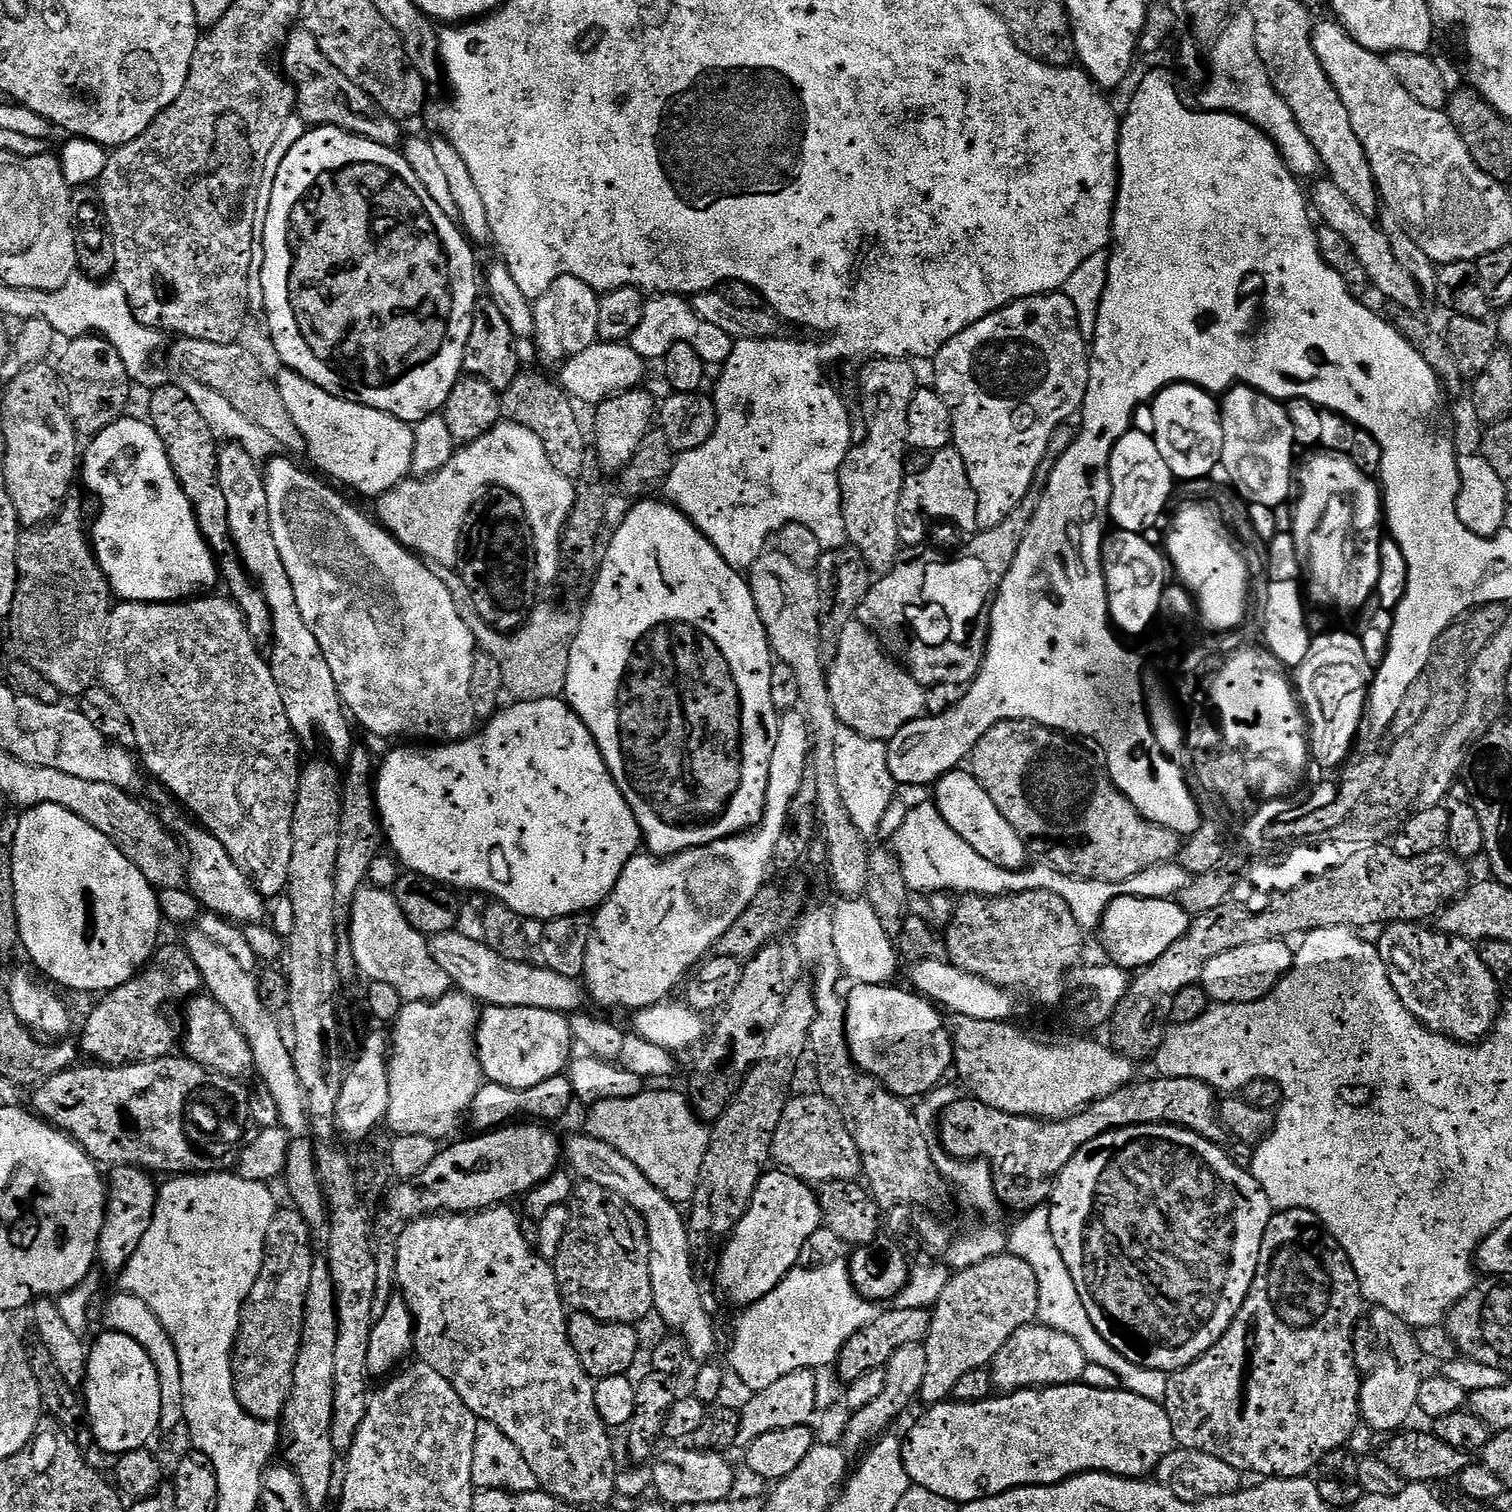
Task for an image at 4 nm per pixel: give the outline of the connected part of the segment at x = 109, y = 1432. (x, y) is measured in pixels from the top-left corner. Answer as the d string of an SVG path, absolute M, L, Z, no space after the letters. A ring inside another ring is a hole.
M109 1330L102 1331L96 1340L96 1345L91 1345L88 1353L87 1379L84 1381L82 1393L86 1405L86 1424L92 1431L95 1447L109 1452L112 1458L126 1454L130 1450L138 1450L149 1443L148 1439L159 1433L160 1415L162 1414L161 1391L159 1390L158 1371L150 1354L146 1352L132 1337L124 1333Z

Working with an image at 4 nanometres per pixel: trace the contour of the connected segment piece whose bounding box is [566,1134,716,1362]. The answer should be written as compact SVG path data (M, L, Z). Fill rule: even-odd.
M581 1134L581 1136L572 1136L566 1140L566 1164L581 1181L597 1184L611 1192L617 1192L633 1210L640 1213L644 1218L644 1225L648 1231L648 1245L650 1246L650 1286L652 1287L652 1307L655 1315L661 1316L670 1327L673 1333L678 1334L679 1339L684 1341L688 1348L688 1353L698 1362L704 1362L709 1359L708 1356L716 1348L716 1328L712 1325L712 1316L708 1313L708 1308L704 1305L704 1296L700 1293L700 1284L696 1281L696 1272L692 1269L694 1255L692 1246L688 1241L688 1226L686 1216L683 1211L672 1201L666 1198L666 1194L662 1194L660 1190L648 1178L646 1174L642 1174L638 1170L638 1166L634 1166L634 1162L630 1162L630 1158L626 1158L624 1154L618 1150L614 1150L614 1146L610 1146L606 1142L602 1142L598 1138Z

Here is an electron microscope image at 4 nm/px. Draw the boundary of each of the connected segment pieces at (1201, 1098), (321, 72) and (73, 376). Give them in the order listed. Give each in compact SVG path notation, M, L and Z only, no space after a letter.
M1157 1075L1156 1080L1137 1079L1124 1088L1114 1090L1101 1100L1095 1100L1087 1108L1081 1108L1079 1112L1065 1116L1063 1120L1038 1120L1034 1116L1015 1116L1009 1112L1003 1112L997 1108L986 1106L975 1098L957 1098L952 1105L941 1112L938 1121L938 1135L942 1143L943 1151L965 1162L984 1157L992 1166L993 1182L996 1184L996 1194L999 1203L1004 1208L1020 1208L1019 1210L1031 1210L1039 1208L1051 1197L1054 1181L1060 1172L1078 1154L1086 1142L1106 1134L1111 1128L1129 1128L1139 1124L1173 1124L1179 1128L1190 1130L1206 1142L1214 1142L1221 1146L1229 1143L1230 1137L1226 1126L1220 1120L1217 1093L1209 1084L1198 1078L1178 1078L1177 1076Z
M293 27L287 34L283 52L282 72L296 90L295 111L305 125L346 130L350 134L361 136L370 142L378 142L387 148L396 148L401 143L401 121L387 116L370 98L370 94L354 86L354 82L350 82L350 78L346 78L342 70L335 68L327 60L326 54L322 54L314 34L310 34L307 28Z
M79 336L69 339L64 345L64 353L58 363L58 375L66 397L68 417L72 419L77 437L91 438L127 413L124 411L128 408L128 395L134 390L134 383L127 374L118 350L103 336Z

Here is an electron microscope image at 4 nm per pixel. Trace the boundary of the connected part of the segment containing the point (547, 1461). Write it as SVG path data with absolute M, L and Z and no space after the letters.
M497 1206L481 1208L479 1212L453 1212L451 1214L433 1214L417 1216L415 1220L405 1223L400 1232L400 1241L396 1244L396 1280L400 1283L402 1299L412 1314L414 1325L414 1352L423 1363L429 1364L466 1402L466 1406L480 1420L489 1420L518 1450L522 1450L522 1458L534 1470L540 1488L549 1496L557 1496L567 1504L583 1506L583 1504L608 1504L612 1496L617 1495L616 1476L618 1465L612 1457L612 1440L608 1437L610 1428L604 1424L596 1409L596 1385L588 1371L578 1362L578 1354L574 1354L574 1346L568 1340L568 1318L564 1299L560 1297L560 1287L556 1281L555 1267L539 1254L534 1254L533 1245L528 1245L524 1232L520 1229L520 1220L511 1212L511 1207Z

